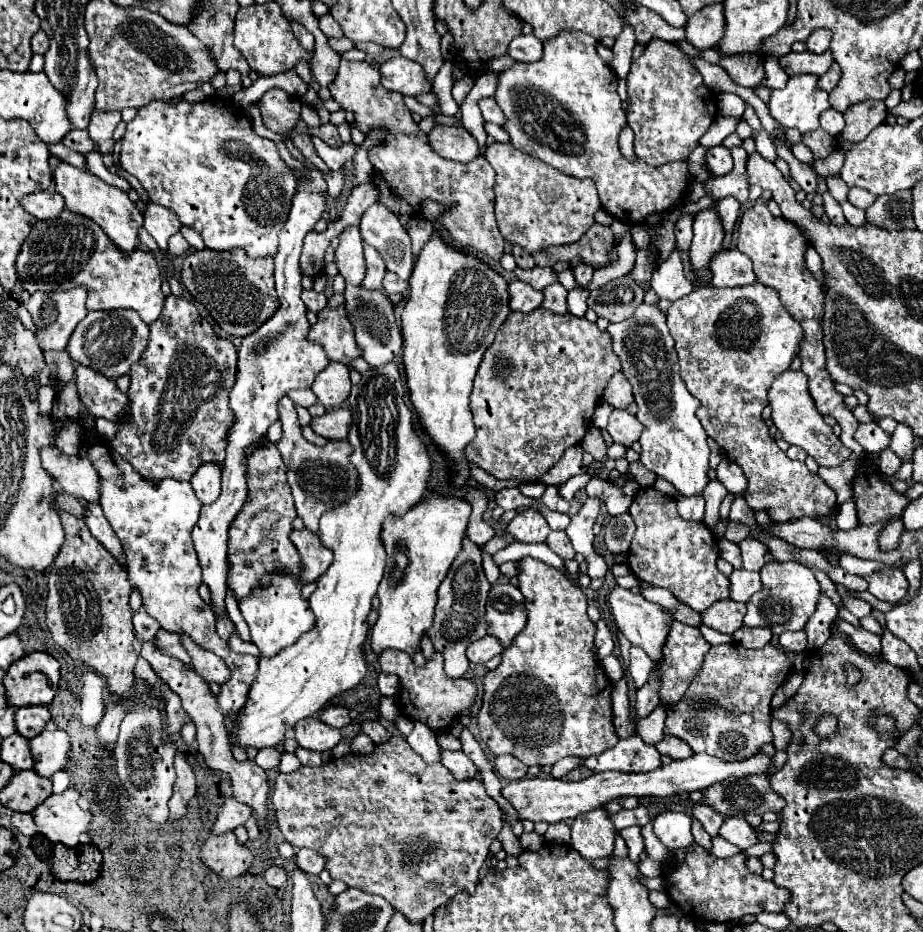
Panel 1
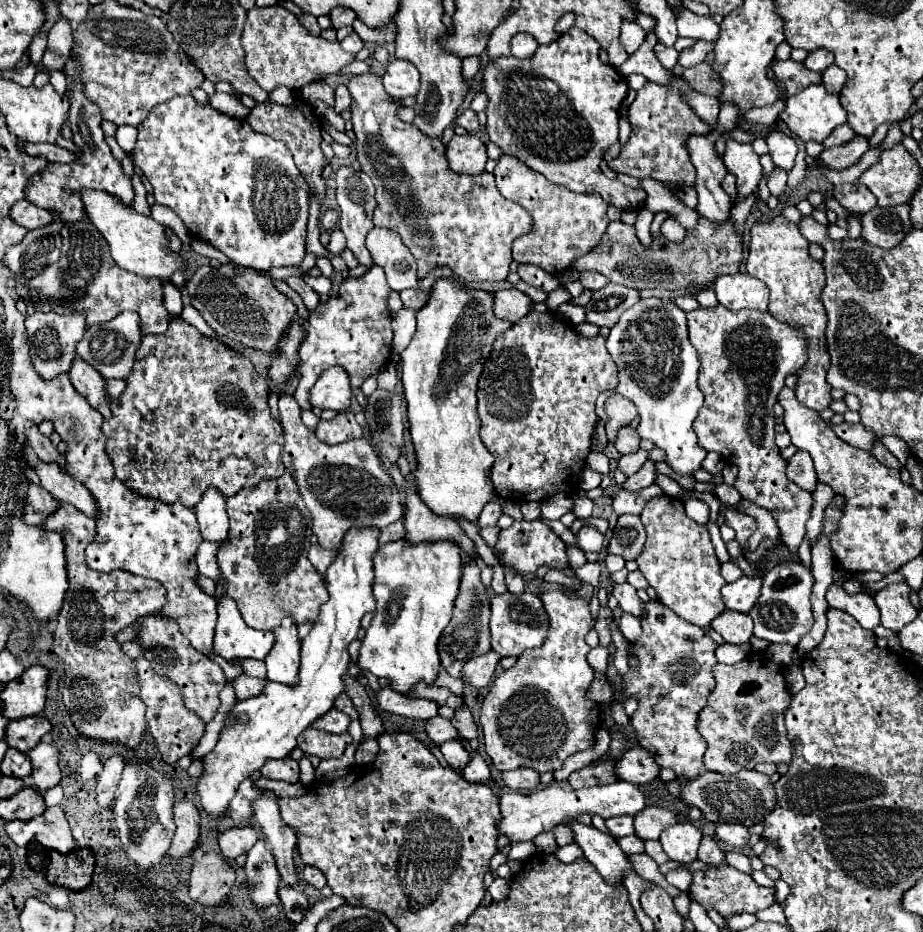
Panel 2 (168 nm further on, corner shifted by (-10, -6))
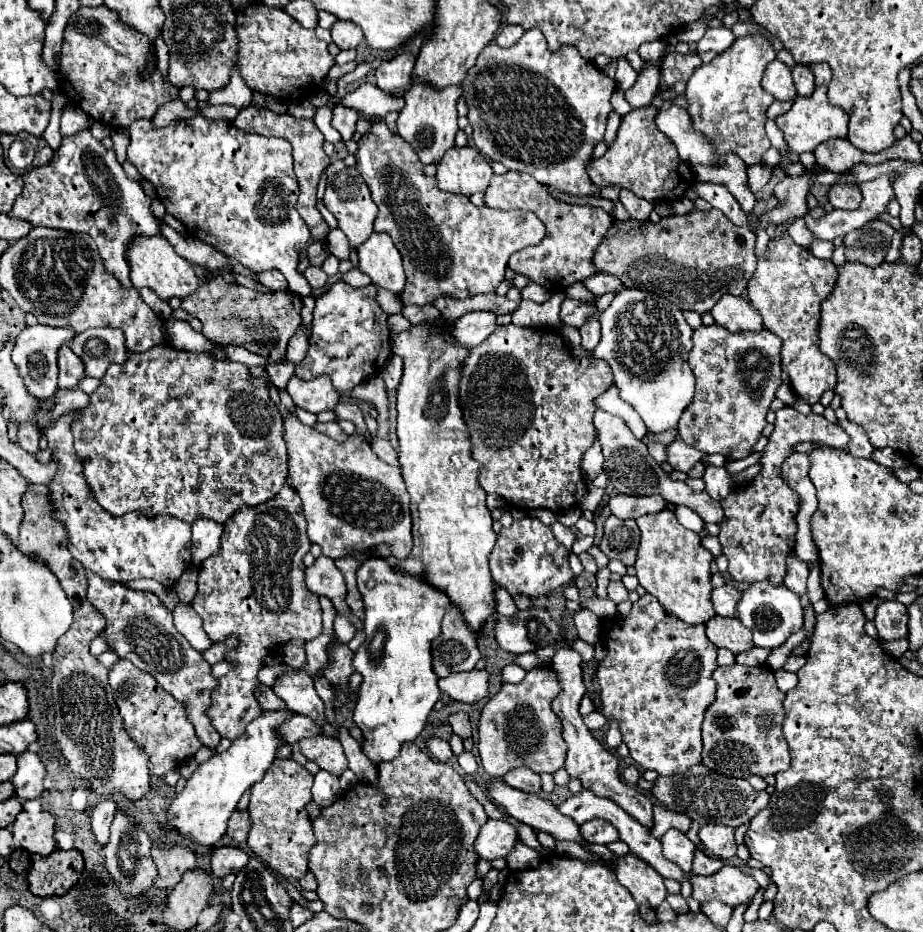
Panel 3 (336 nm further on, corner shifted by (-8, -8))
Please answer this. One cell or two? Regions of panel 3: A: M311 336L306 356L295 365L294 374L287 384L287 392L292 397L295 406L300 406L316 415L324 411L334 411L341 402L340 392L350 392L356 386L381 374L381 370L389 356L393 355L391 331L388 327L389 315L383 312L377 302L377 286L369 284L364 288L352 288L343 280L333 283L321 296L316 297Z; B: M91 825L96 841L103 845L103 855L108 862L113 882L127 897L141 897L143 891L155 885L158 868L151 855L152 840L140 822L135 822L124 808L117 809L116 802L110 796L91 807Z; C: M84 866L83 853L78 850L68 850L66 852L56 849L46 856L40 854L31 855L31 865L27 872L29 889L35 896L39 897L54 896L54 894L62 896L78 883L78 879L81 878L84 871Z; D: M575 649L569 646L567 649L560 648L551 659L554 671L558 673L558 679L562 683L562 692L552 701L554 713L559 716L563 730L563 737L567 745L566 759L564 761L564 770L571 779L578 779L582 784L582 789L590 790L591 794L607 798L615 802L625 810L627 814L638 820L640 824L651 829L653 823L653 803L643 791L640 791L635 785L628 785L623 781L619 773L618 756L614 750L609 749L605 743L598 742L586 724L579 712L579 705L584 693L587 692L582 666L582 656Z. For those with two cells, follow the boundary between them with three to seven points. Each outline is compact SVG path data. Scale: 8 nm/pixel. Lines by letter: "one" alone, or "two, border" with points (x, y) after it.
A: two, border (295, 376), (309, 379), (317, 375), (327, 375), (337, 391)
B: two, border (117, 809), (111, 821), (108, 838), (104, 845)
C: one
D: one

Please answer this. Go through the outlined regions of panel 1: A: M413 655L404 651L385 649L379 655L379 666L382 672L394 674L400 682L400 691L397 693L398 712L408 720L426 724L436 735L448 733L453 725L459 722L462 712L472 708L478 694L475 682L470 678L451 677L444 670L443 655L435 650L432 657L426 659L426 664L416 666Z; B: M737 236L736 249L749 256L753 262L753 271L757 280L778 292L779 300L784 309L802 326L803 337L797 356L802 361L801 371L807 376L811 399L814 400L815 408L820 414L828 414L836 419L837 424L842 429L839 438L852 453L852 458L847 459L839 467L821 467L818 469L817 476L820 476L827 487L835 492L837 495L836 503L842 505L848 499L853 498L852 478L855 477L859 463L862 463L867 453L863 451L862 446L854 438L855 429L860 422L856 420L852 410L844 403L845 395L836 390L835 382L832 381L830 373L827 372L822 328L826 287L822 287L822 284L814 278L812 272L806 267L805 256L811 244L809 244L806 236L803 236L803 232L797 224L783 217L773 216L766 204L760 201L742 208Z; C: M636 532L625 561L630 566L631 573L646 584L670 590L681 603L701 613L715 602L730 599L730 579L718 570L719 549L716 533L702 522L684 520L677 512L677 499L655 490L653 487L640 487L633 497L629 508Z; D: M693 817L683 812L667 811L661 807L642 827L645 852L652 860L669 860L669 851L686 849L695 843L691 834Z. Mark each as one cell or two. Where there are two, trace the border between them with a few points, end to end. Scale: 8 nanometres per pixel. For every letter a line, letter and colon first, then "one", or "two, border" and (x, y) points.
A: one
B: one
C: one
D: two, border (664, 810), (654, 819), (652, 830), (669, 850)

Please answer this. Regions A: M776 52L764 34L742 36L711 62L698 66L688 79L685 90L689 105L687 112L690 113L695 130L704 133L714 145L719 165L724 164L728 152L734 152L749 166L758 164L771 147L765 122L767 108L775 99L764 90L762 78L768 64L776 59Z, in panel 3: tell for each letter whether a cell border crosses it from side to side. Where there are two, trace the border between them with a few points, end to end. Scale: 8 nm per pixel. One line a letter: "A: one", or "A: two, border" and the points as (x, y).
A: one

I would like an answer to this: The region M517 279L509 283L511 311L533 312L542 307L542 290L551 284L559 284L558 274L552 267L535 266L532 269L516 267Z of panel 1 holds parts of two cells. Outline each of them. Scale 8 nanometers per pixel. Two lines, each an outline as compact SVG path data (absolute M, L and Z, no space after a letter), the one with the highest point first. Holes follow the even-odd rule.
M535 266L532 269L516 267L513 272L518 280L530 284L535 290L542 291L551 284L559 284L558 274L552 267Z
M518 279L509 283L508 293L510 293L511 311L533 312L542 307L544 293L541 290L535 290Z

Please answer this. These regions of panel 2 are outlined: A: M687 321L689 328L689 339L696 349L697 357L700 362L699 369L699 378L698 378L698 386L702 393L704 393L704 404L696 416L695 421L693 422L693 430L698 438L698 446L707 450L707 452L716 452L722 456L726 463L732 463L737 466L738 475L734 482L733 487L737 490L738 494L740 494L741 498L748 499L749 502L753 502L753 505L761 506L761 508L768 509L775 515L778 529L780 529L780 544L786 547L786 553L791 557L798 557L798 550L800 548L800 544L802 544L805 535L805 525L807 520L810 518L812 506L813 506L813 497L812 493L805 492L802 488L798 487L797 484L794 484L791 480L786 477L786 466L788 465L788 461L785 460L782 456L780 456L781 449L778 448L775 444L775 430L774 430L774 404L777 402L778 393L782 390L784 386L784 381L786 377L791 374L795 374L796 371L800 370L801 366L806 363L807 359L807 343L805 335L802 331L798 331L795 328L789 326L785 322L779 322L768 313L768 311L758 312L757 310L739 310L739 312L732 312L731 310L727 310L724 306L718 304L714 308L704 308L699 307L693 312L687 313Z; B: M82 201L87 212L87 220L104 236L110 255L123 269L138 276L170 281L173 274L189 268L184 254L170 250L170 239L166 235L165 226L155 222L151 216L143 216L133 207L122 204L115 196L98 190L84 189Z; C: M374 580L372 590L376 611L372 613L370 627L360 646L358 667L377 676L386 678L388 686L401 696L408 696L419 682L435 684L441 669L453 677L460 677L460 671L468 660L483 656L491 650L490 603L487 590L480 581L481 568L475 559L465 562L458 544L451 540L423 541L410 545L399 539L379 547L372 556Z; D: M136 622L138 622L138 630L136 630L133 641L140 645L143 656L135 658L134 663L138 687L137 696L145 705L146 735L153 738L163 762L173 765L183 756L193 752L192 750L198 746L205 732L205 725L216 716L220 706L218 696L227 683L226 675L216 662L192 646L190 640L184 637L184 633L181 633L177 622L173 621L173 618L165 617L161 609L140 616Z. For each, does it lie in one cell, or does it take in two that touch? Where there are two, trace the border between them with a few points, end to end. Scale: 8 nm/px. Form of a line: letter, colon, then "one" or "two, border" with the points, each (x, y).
A: one
B: one
C: two, border (464, 561), (450, 619), (436, 644), (441, 668)
D: two, border (142, 657), (157, 673), (167, 677), (177, 686), (183, 704), (205, 724)

